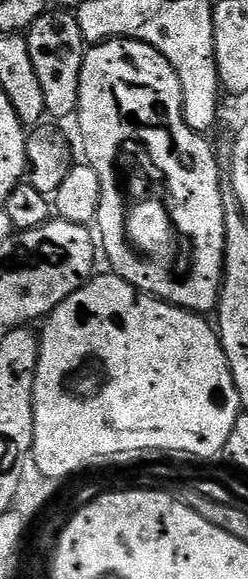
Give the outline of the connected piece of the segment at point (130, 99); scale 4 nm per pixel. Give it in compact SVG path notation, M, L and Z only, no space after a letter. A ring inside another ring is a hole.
M115 38L112 40L104 40L101 44L87 47L86 57L82 63L80 70L80 102L76 113L76 121L78 120L78 132L82 135L82 148L86 151L84 156L85 163L92 166L92 170L96 170L96 174L100 174L100 180L104 180L104 184L100 184L100 206L98 207L98 218L96 221L96 232L100 237L100 248L106 251L106 256L110 259L110 264L115 273L121 276L123 280L139 292L145 292L151 296L156 296L160 300L166 301L168 304L174 304L178 308L185 308L188 312L196 312L199 314L210 314L217 309L218 297L222 291L222 277L224 275L224 265L226 263L226 227L224 220L220 218L212 218L212 232L214 232L214 242L208 246L208 258L206 262L202 262L200 268L196 268L194 272L180 272L180 282L172 282L170 272L176 272L176 262L192 262L192 252L182 252L184 256L178 258L178 250L180 250L180 236L186 242L186 230L178 224L176 220L176 210L172 206L172 198L178 198L178 194L174 194L174 190L178 190L178 186L168 184L168 176L166 176L166 168L164 166L156 166L156 160L152 158L152 164L146 168L146 164L140 164L140 170L130 170L130 172L118 172L118 190L114 184L114 158L116 158L116 148L124 142L124 140L134 140L134 138L146 138L146 134L132 134L132 132L148 132L148 124L162 124L162 126L170 126L174 132L186 132L186 140L192 140L192 154L202 156L202 160L208 160L212 164L212 157L216 155L216 149L209 144L207 137L200 132L193 132L188 126L188 122L184 122L184 114L182 113L182 83L176 74L176 70L172 70L172 66L168 62L168 58L164 58L164 54L160 54L150 44L144 43L143 40L127 40L125 38ZM126 234L130 234L132 246L126 246ZM134 248L140 248L144 254L134 254Z

